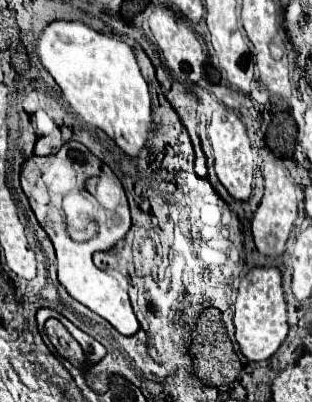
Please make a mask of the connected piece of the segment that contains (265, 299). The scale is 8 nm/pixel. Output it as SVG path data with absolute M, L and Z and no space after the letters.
M252 268L238 286L236 312L234 312L236 342L240 352L252 360L268 360L288 336L288 318L286 318L286 300L282 290L282 274L278 268Z

